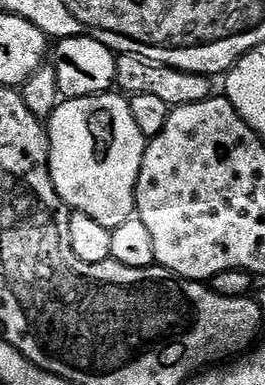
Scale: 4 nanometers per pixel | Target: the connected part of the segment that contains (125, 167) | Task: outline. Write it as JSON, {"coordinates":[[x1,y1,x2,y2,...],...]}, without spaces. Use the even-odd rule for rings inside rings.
{"coordinates":[[117,91,97,93,94,97,70,97,62,100,61,104,57,106,57,110,47,118,47,132,49,134,49,170,53,186,70,210,74,213,91,215,91,219,95,219,95,223,103,223,103,227,111,230,119,227,119,223,127,223,127,219,131,219,135,215,137,208,137,180,139,179,139,171,143,167,143,155,147,144,143,131,139,131,139,126,135,124,135,119,131,116,128,100]]}

